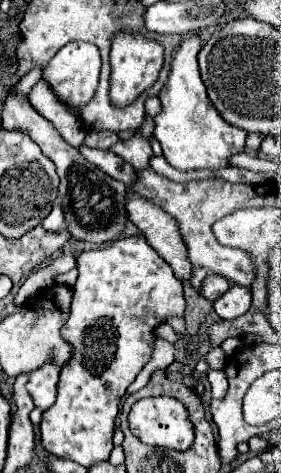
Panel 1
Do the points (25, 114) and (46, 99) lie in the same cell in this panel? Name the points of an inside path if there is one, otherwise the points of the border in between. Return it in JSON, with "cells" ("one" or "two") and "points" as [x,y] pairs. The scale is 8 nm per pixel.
{"cells":"two","points":[[28,100],[46,120],[52,123],[52,126],[56,128],[60,136],[70,146],[75,146],[78,149]]}

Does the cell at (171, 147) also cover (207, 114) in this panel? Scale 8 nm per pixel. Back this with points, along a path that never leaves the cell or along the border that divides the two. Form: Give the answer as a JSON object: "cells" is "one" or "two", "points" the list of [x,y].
{"cells":"one","points":[[193,134]]}

